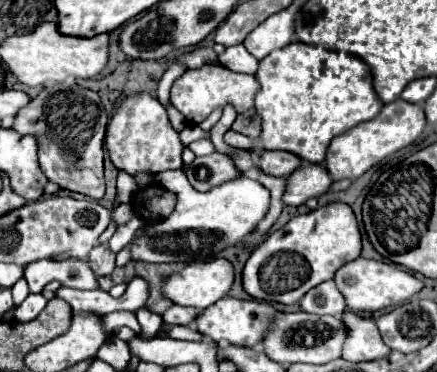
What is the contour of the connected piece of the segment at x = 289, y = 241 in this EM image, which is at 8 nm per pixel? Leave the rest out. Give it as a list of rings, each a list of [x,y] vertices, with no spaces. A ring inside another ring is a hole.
[[[330,203],[290,219],[282,229],[274,231],[262,245],[258,245],[246,261],[242,283],[254,299],[290,305],[298,303],[318,283],[332,279],[338,267],[360,255],[362,235],[354,211],[346,203]]]

